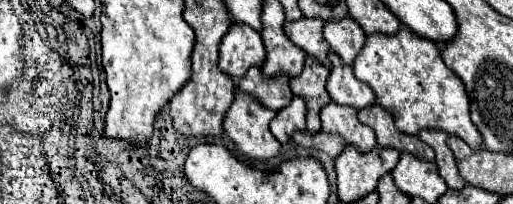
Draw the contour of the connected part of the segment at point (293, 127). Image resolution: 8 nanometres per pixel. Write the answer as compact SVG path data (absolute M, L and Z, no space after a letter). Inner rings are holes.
M293 97L291 105L281 109L281 113L277 113L275 119L271 121L271 133L275 135L275 139L279 143L287 143L293 133L297 133L301 129L305 131L306 112L305 101L301 101L299 97Z

